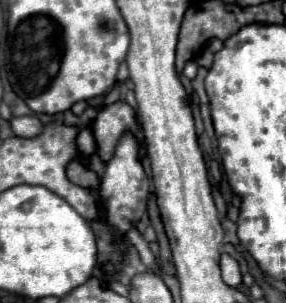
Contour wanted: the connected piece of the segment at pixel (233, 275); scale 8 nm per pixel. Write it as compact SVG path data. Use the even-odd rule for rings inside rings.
M222 254L222 256L220 256L220 270L222 270L222 280L224 280L228 286L238 286L238 284L242 282L238 262L236 262L232 256L228 256L228 254Z

